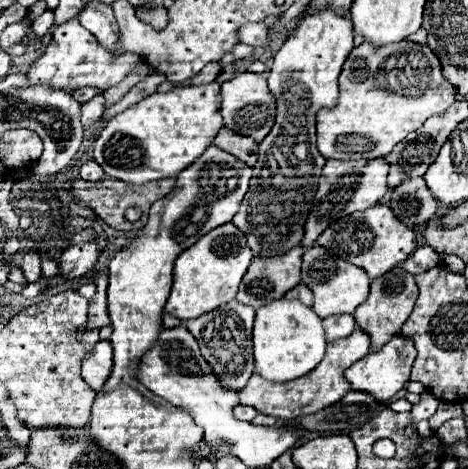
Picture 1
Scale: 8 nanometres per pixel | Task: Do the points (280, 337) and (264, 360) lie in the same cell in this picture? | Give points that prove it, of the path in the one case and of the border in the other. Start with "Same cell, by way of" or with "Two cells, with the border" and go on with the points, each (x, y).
Same cell, by way of (276, 348)

